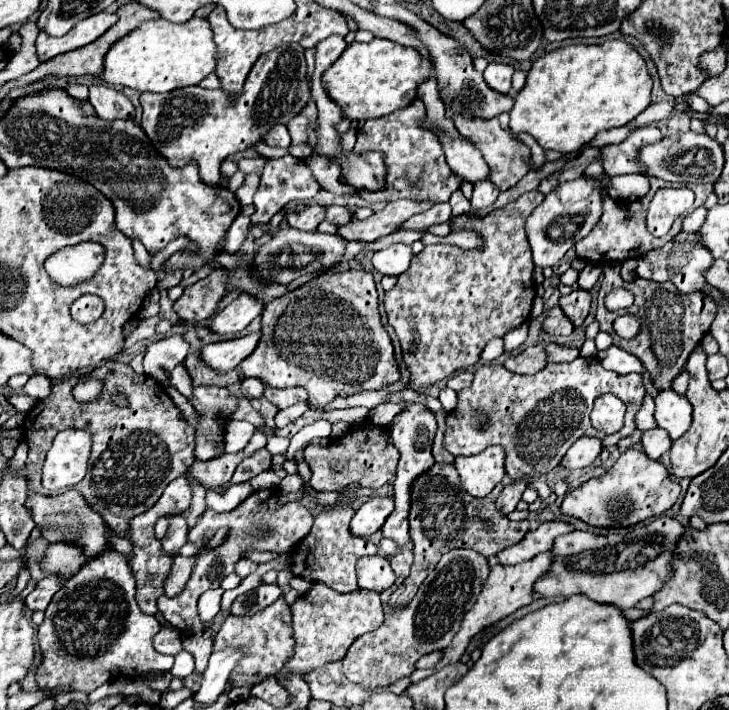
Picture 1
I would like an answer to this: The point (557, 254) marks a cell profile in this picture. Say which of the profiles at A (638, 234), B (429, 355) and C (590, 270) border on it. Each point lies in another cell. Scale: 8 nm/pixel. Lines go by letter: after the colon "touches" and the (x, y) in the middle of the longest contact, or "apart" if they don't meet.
A: touches (596, 223)
B: touches (526, 231)
C: apart

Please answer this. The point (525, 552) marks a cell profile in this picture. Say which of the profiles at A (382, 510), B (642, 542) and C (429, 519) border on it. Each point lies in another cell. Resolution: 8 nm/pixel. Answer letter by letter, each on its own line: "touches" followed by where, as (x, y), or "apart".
A: apart
B: touches (559, 536)
C: touches (513, 544)

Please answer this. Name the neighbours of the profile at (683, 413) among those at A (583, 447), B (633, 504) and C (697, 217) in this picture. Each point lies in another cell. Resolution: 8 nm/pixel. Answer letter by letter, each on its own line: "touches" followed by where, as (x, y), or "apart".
A: apart
B: apart
C: apart

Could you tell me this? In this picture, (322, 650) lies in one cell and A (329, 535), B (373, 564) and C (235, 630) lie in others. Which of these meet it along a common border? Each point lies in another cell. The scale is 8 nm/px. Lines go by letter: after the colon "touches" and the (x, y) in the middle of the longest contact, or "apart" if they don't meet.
A: touches (335, 590)
B: touches (370, 590)
C: touches (293, 637)

